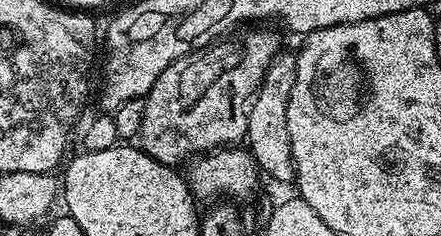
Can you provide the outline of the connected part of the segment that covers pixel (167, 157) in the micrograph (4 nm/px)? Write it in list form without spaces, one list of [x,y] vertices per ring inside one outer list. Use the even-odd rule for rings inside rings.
[[[270,29],[248,34],[242,45],[231,51],[222,81],[213,81],[205,65],[200,63],[211,57],[211,48],[194,49],[190,57],[173,61],[144,98],[144,123],[137,136],[142,152],[160,163],[178,167],[181,161],[189,162],[195,155],[237,146],[248,131],[247,98],[258,92],[271,61],[279,56],[281,45],[281,39]]]

